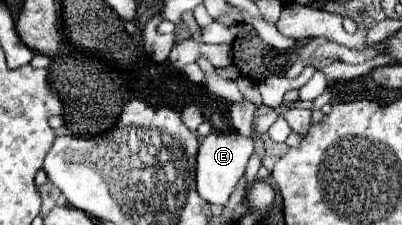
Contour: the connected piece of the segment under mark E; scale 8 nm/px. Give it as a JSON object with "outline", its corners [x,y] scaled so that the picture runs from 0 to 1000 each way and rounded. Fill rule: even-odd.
{"outline":[[[580,587],[580,596],[520,596],[520,604],[500,613],[495,684],[490,684],[490,720],[485,720],[490,853],[500,862],[500,880],[515,889],[520,907],[560,916],[590,800],[609,764],[609,738],[614,738],[619,693],[629,684],[629,658],[634,658],[634,622],[614,613],[604,596],[590,596],[590,587]]]}

